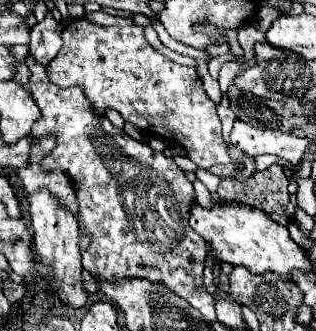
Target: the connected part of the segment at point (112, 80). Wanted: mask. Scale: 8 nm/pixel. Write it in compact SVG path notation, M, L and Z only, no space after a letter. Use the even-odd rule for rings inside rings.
M74 19L60 37L64 45L46 65L54 85L82 87L98 115L104 115L106 109L116 109L142 133L160 135L170 143L182 145L202 169L232 161L226 153L216 105L206 95L196 69L178 65L158 53L146 41L142 27L100 27L86 19Z

